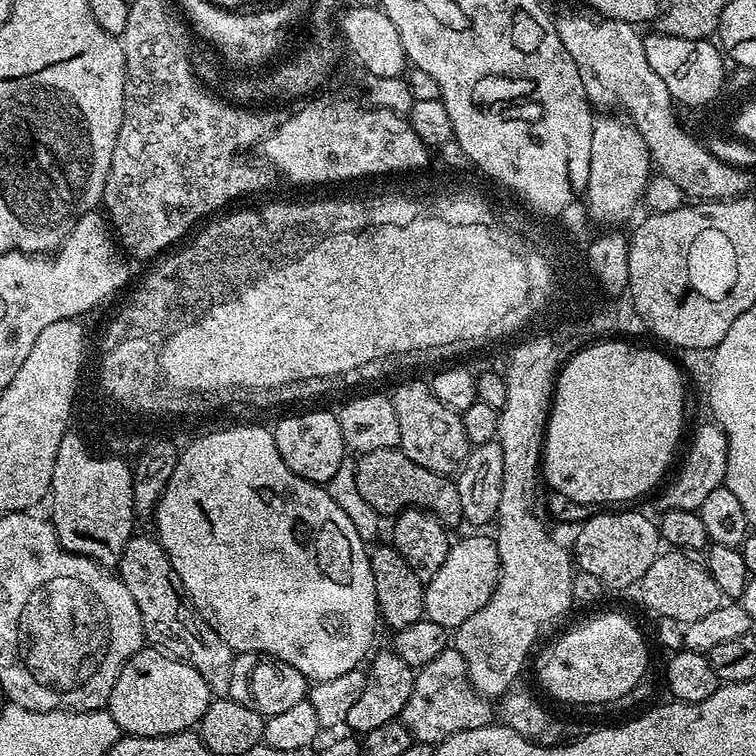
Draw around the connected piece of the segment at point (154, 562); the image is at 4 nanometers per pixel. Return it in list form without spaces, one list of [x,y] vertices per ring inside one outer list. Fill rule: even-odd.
[[[133,534],[129,538],[122,550],[118,575],[126,590],[130,590],[130,595],[138,606],[138,614],[142,614],[145,641],[168,656],[194,666],[194,670],[202,674],[206,686],[210,686],[213,697],[227,697],[233,650],[226,646],[226,642],[222,642],[222,638],[218,638],[212,627],[196,613],[196,607],[185,594],[174,566],[170,566],[166,550],[162,550],[155,535]]]

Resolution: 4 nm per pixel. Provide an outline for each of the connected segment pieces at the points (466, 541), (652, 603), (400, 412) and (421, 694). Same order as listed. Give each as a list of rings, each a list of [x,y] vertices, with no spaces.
[[[464,536],[453,543],[446,554],[446,562],[442,562],[438,574],[430,578],[424,585],[424,614],[430,622],[438,622],[438,626],[455,630],[490,602],[490,594],[494,594],[496,583],[500,577],[500,555],[495,539],[488,536]]]
[[[664,550],[658,558],[654,558],[650,570],[646,570],[639,582],[638,591],[645,606],[656,612],[657,617],[674,618],[685,625],[698,622],[698,618],[703,618],[720,608],[722,597],[718,582],[714,582],[707,567],[696,560],[699,559],[693,558],[683,550]]]
[[[410,380],[402,383],[391,393],[392,405],[399,424],[399,448],[412,462],[426,470],[444,475],[455,475],[465,458],[471,452],[472,445],[466,438],[460,413],[450,410],[445,403],[434,397],[431,385],[427,381]]]
[[[454,646],[444,649],[434,662],[422,666],[414,678],[414,690],[398,717],[418,744],[437,745],[471,728],[486,728],[494,720],[494,704],[472,685],[462,654]]]

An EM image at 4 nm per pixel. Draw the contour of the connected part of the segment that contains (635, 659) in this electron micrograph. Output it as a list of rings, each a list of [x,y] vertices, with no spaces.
[[[604,612],[569,632],[564,632],[552,648],[539,649],[540,657],[536,660],[536,676],[540,684],[556,700],[564,704],[609,704],[615,705],[618,698],[630,694],[640,680],[645,679],[644,671],[648,668],[648,644],[644,636],[620,612]]]

